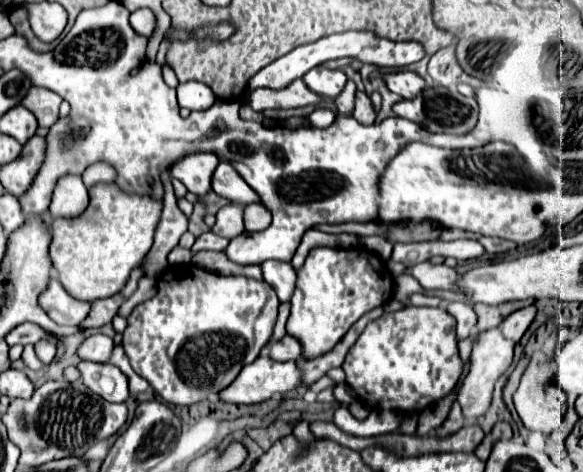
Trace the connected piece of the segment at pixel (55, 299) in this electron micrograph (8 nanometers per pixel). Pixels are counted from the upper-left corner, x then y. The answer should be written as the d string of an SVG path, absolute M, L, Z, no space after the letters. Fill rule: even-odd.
M56 278L48 280L46 290L40 294L40 306L60 326L78 326L90 310L88 302L72 298Z

